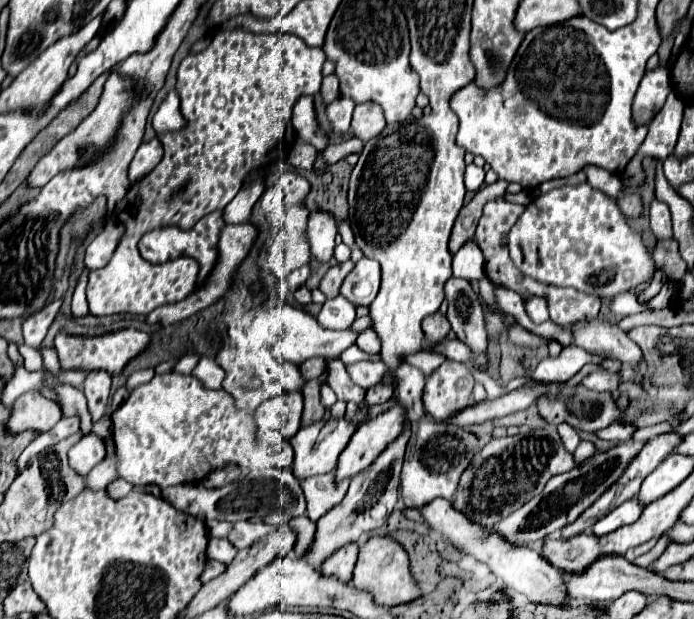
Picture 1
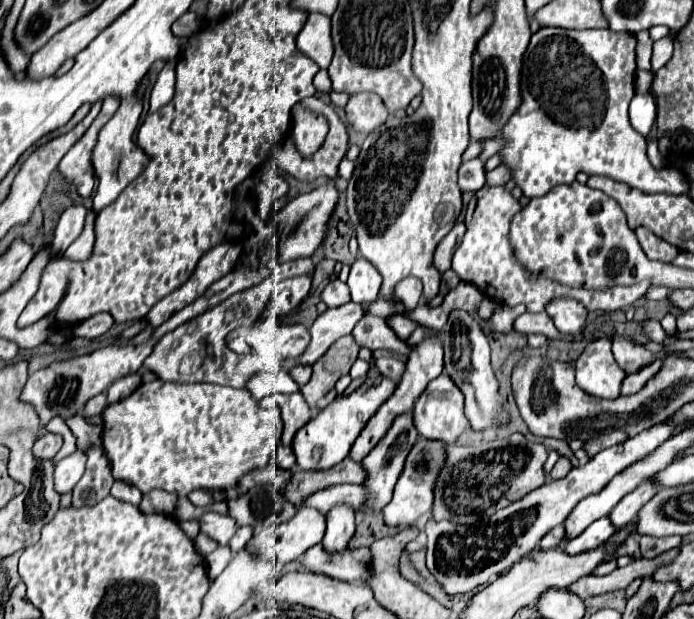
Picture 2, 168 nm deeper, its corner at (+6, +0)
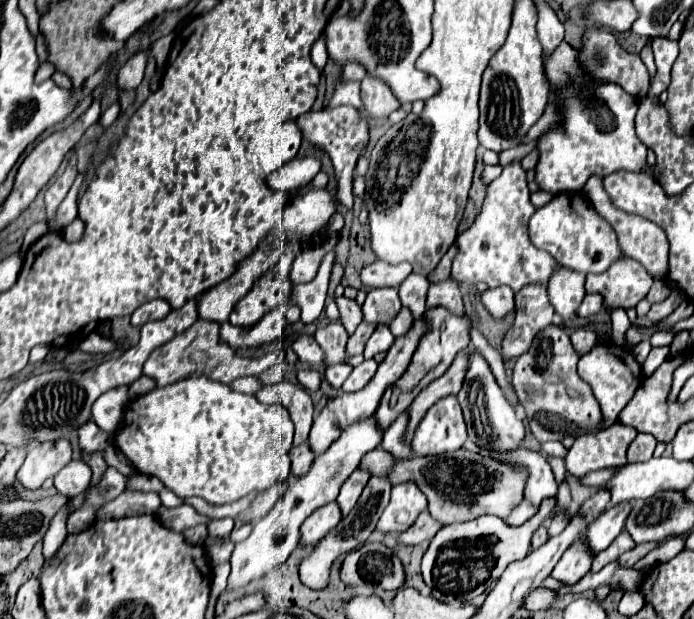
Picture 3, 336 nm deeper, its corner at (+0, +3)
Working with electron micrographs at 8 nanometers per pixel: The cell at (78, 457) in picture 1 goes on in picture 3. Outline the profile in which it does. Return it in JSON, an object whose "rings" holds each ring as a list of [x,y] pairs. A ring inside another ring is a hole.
{"rings":[[[71,460],[53,478],[55,490],[67,498],[79,496],[89,486],[89,482],[91,482],[91,470],[83,460]]]}

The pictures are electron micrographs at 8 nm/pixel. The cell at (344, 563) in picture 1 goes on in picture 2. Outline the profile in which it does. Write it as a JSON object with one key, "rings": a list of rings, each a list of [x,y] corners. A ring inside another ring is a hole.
{"rings":[[[335,505],[327,513],[327,531],[323,537],[323,547],[329,553],[347,549],[349,539],[355,533],[355,511],[349,505]]]}

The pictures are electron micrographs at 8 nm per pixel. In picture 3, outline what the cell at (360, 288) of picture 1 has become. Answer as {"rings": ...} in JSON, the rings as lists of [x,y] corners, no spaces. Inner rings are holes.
{"rings":[[[375,260],[373,264],[365,266],[361,270],[361,282],[367,288],[385,288],[385,286],[399,286],[409,274],[411,274],[411,264],[403,262],[403,264],[387,264],[381,260]]]}

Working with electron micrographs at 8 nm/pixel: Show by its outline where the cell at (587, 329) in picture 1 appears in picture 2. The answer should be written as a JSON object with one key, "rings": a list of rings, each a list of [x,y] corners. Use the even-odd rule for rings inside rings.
{"rings":[[[553,299],[547,303],[545,311],[553,319],[557,331],[563,335],[579,335],[585,327],[587,311],[575,299]]]}

